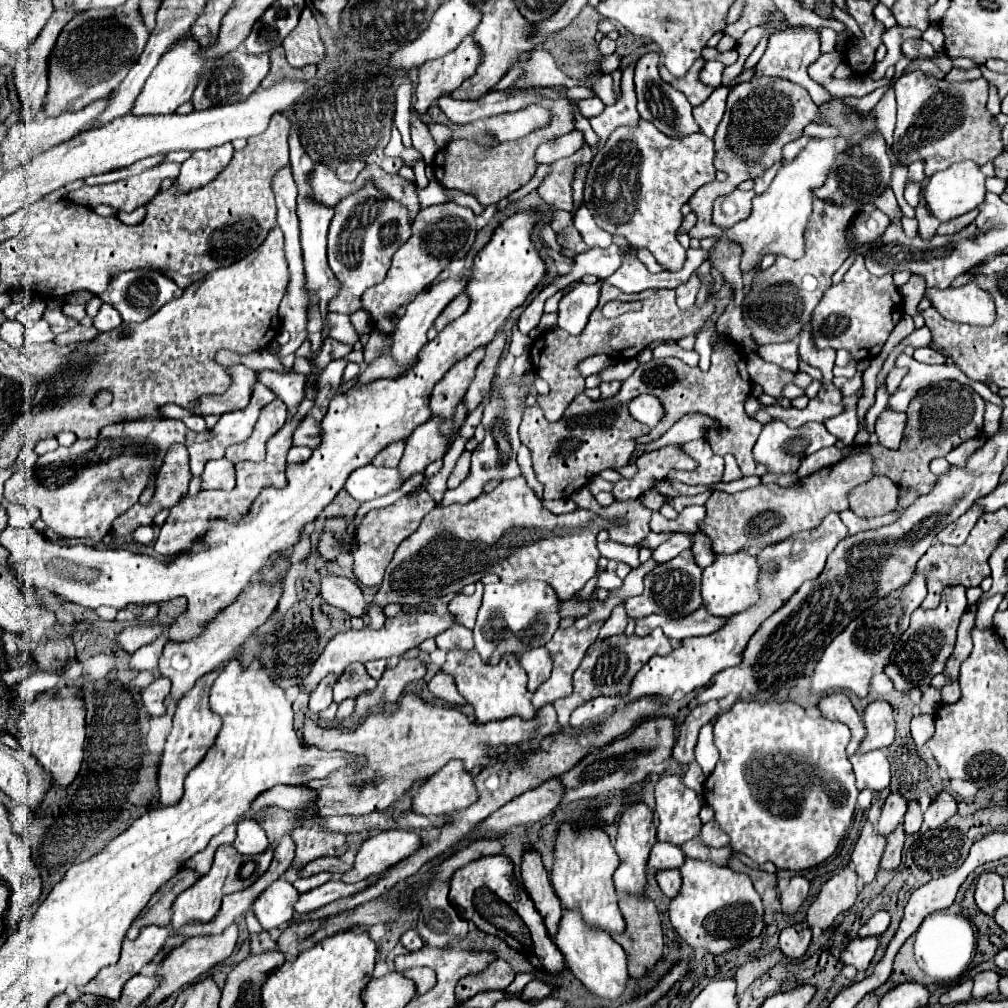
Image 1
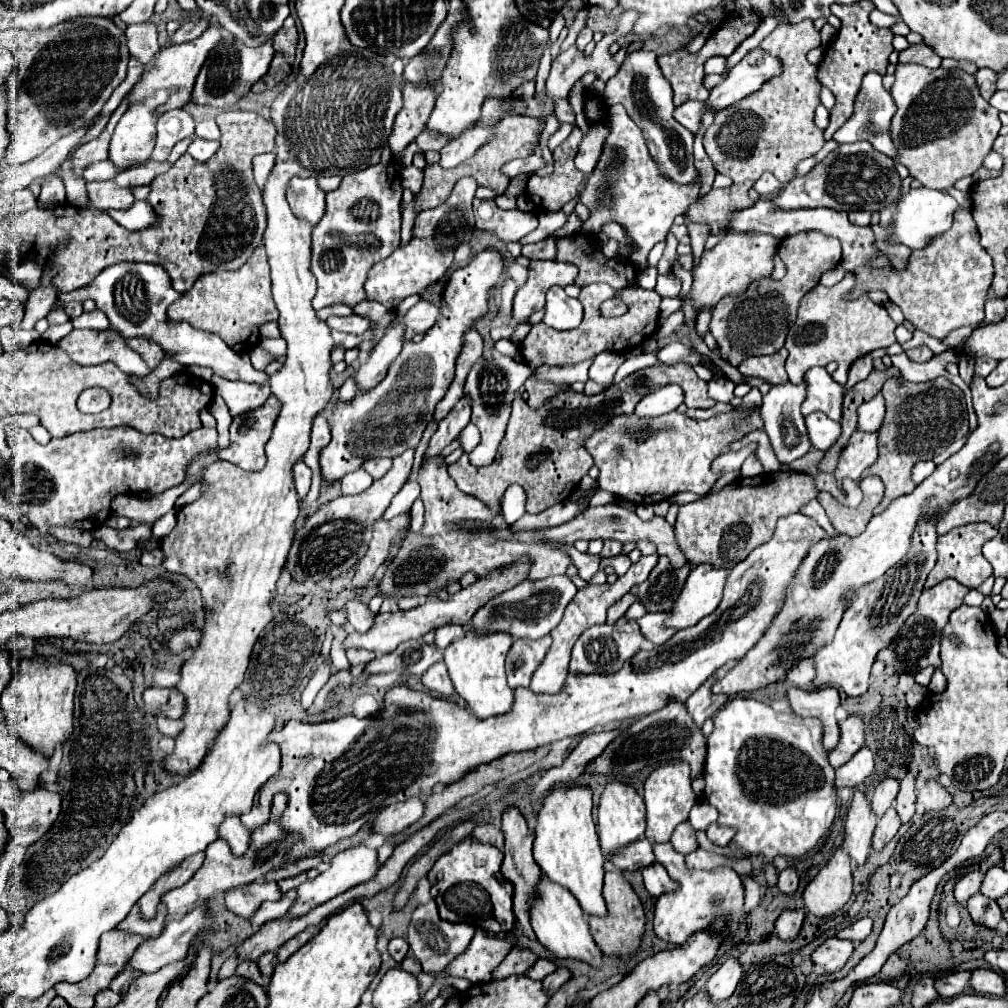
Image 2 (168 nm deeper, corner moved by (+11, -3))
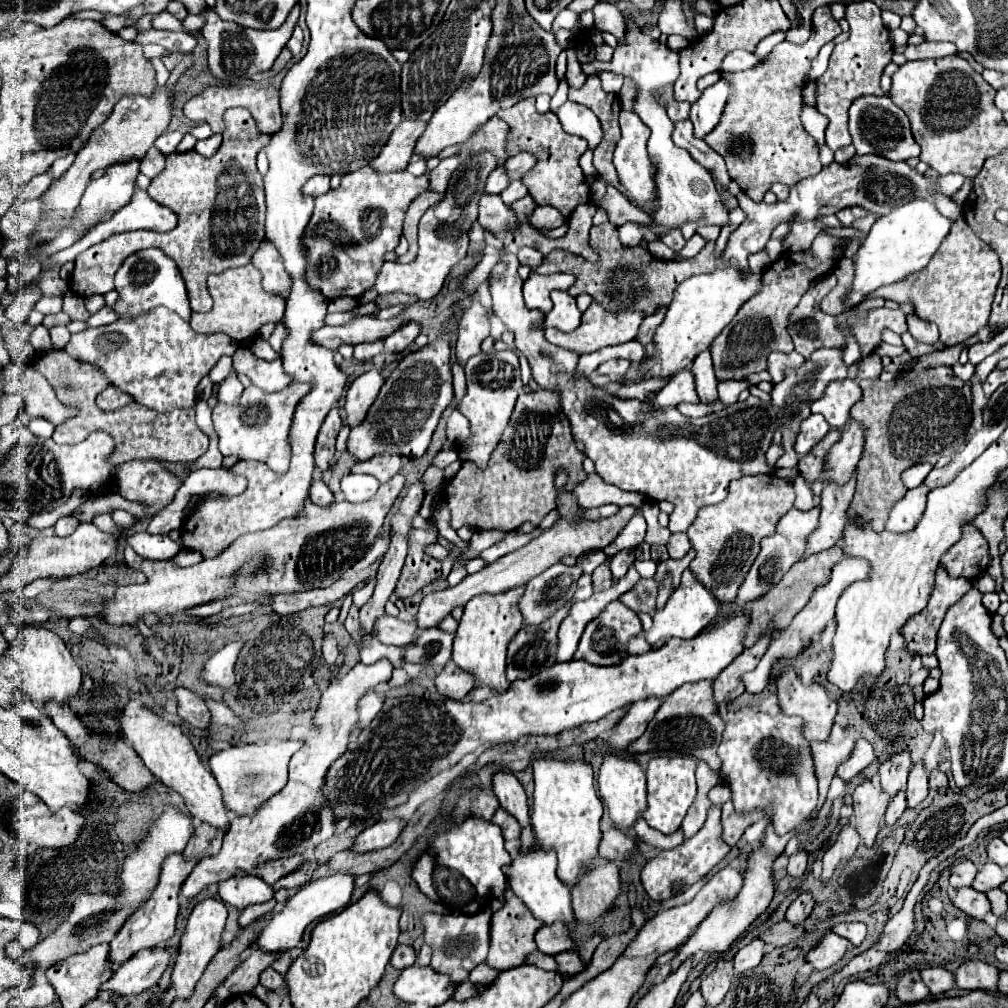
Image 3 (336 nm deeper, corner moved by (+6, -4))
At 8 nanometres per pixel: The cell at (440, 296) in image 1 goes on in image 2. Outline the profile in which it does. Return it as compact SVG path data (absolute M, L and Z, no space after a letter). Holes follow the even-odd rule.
M393 325L393 329L387 329L381 341L375 345L373 353L369 355L369 359L363 365L359 365L359 369L353 375L359 391L369 391L377 383L381 383L381 379L387 375L391 361L403 347L403 333L403 325Z

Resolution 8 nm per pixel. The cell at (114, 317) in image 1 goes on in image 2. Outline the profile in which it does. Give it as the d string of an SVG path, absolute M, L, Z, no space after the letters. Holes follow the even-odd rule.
M95 309L91 313L81 313L79 317L71 319L75 329L107 329L109 327L109 319L105 319L105 315Z

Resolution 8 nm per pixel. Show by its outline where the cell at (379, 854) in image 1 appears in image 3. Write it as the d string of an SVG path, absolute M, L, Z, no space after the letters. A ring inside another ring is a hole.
M336 872L332 876L324 876L324 878L318 878L318 880L312 880L310 884L306 884L304 888L300 888L288 902L286 906L280 910L280 912L274 912L272 914L272 920L270 924L262 930L260 934L260 940L258 940L258 946L266 952L274 952L274 950L288 950L288 948L294 948L302 934L304 934L304 928L308 924L312 924L314 920L320 920L324 916L330 916L342 908L348 906L350 902L350 896L352 896L352 890L354 890L354 876L352 874L344 874L344 872Z

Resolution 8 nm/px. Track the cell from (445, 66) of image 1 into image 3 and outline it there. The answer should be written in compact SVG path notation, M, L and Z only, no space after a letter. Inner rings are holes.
M404 118L398 124L398 128L392 132L392 136L386 142L386 146L382 148L382 152L372 160L370 166L378 168L382 172L406 170L406 166L408 166L408 162L412 158L416 140L418 140L418 136L422 136L424 128L426 128L424 120Z

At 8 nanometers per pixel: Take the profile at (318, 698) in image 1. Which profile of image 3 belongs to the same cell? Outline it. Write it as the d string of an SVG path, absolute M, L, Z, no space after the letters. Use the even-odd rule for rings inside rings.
M332 634L324 636L324 644L322 644L322 654L324 654L324 660L328 666L334 666L336 664L336 658L338 658L338 648L336 648L336 640Z

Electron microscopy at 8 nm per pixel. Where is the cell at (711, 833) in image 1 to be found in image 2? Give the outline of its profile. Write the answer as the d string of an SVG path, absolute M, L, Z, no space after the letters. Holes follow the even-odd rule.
M713 823L709 829L707 829L707 837L719 845L719 847L725 847L729 845L729 841L733 839L733 827L721 827L719 823Z

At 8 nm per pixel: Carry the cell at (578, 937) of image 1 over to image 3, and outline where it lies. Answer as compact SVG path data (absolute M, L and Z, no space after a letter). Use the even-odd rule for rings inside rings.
M536 844L532 854L518 854L516 860L510 864L510 868L506 868L506 874L510 876L512 892L526 904L526 908L534 914L534 918L538 918L546 926L560 920L568 926L570 932L572 932L572 928L576 928L576 916L572 912L570 888L566 884L562 884L556 876L554 852L546 852Z

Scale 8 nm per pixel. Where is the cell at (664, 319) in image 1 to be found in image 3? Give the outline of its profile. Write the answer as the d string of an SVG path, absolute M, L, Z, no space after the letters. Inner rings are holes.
M592 300L592 304L588 306L588 310L582 316L582 324L574 332L562 334L556 328L546 328L544 336L548 342L552 342L560 348L566 348L566 350L574 350L576 354L582 356L582 354L596 352L604 346L616 346L616 344L624 344L624 342L634 340L644 318L646 318L646 312L618 312L618 314L614 314L614 312L604 310L602 304L598 304L596 300Z

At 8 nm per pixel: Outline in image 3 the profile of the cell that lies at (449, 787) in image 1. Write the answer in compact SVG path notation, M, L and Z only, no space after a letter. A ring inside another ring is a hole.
M390 818L376 822L374 826L368 826L354 842L352 850L354 852L370 852L370 850L380 850L396 842L396 838L402 834L402 830L408 826L404 818Z

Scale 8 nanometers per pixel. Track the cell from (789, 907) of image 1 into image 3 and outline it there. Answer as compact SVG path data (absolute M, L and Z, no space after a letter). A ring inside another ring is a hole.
M800 850L798 854L788 858L788 876L792 878L800 878L806 872L806 862L808 862L808 854L804 850Z

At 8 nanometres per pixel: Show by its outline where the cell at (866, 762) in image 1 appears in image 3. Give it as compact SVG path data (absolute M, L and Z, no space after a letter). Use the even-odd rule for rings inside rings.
M858 740L856 742L856 748L850 756L850 760L846 760L846 764L840 764L838 766L838 776L844 780L844 782L850 782L854 776L858 776L864 768L868 768L874 760L874 750L872 750L872 744L866 742L866 740Z

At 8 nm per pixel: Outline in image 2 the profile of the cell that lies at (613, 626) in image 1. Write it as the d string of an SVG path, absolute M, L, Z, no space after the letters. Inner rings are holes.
M633 593L623 595L617 603L613 603L613 605L609 607L609 611L607 611L607 623L613 623L613 621L617 621L621 615L625 615L625 611L627 611L635 601L637 601L637 595L633 595Z

